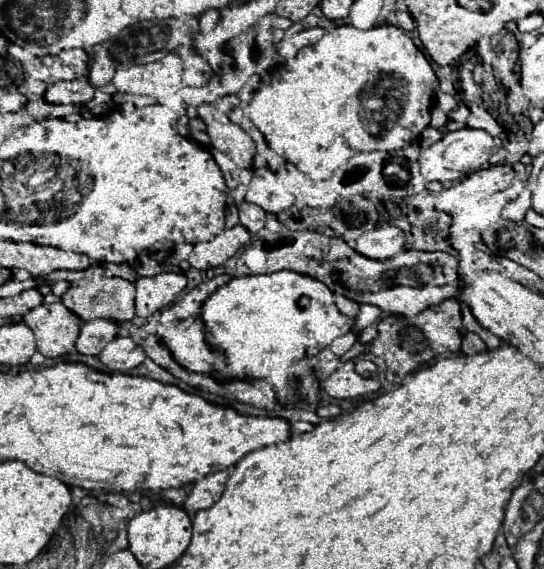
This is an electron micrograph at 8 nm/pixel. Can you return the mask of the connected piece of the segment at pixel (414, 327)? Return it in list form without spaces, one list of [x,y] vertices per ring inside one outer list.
[[[448,299],[438,305],[430,305],[414,317],[384,317],[376,325],[378,333],[370,341],[370,353],[374,353],[390,371],[396,371],[398,375],[408,375],[412,369],[438,355],[456,353],[460,349],[460,317],[452,307],[460,307],[458,299]]]

